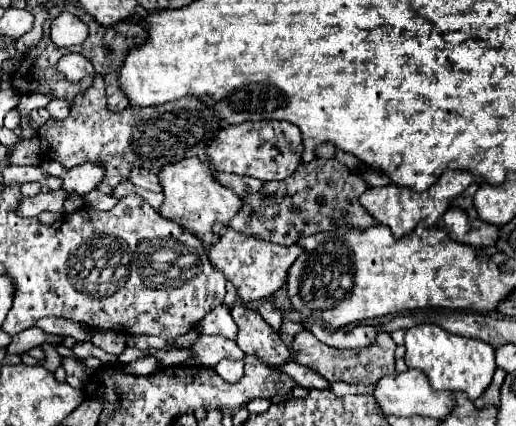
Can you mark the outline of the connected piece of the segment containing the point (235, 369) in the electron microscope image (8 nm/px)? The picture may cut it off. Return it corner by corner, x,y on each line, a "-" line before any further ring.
223,359
223,361
219,361
219,365
215,367
215,371
217,371
227,383
237,383
237,381
243,377
243,361

